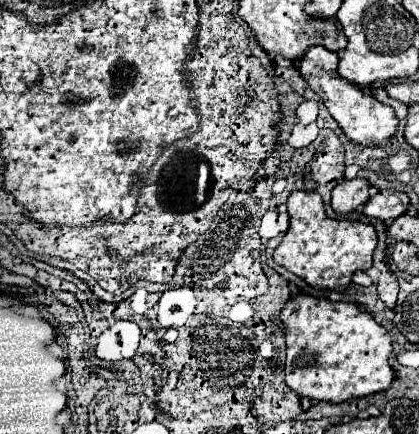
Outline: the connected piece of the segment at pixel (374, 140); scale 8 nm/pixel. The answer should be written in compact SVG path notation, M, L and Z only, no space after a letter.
M311 47L301 57L297 69L305 77L307 85L319 95L319 99L323 101L327 111L333 115L337 125L343 129L347 139L363 147L385 145L391 139L391 135L397 131L397 117L393 107L379 103L377 99L373 99L373 95L361 93L359 87L355 87L347 79L341 79L341 75L337 73L337 63L339 63L337 53L327 51L325 47Z

